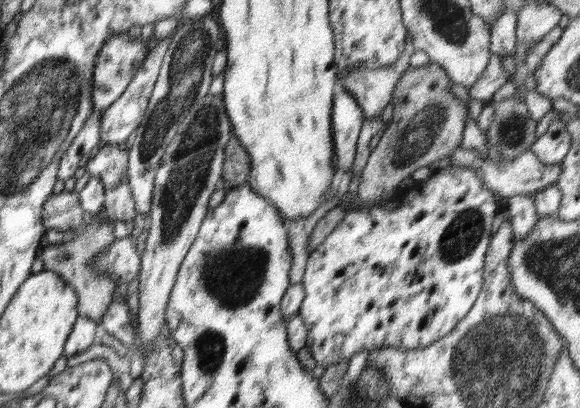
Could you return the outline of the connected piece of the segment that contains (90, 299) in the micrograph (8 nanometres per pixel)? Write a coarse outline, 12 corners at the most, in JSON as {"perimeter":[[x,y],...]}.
{"perimeter":[[85,224],[45,247],[43,268],[78,295],[77,312],[98,325],[118,285],[93,262],[115,242],[113,226]]}

